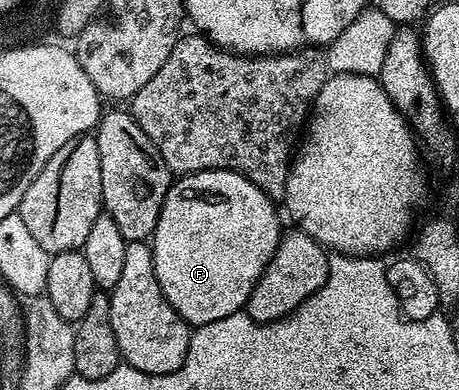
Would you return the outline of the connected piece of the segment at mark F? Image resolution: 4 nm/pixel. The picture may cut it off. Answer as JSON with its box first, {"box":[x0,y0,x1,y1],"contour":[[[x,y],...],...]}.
{"box":[150,169,282,326],"contour":[[[211,169],[173,180],[150,244],[158,283],[189,326],[226,319],[247,306],[282,236],[276,209],[277,202],[234,171]]]}

